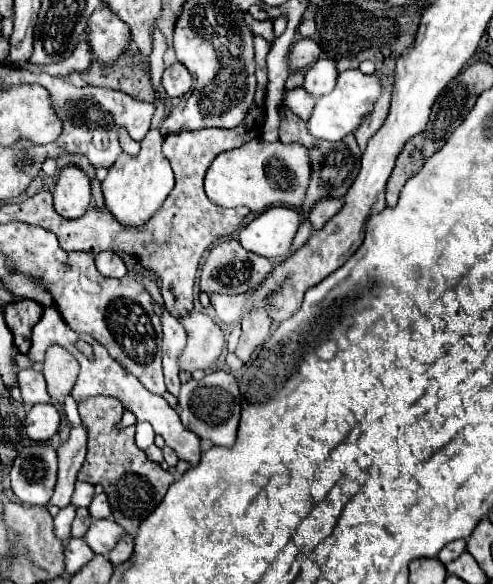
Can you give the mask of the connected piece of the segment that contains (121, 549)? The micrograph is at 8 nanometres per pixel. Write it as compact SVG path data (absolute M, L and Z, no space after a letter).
M125 534L125 536L121 538L121 542L111 550L111 554L109 554L109 562L111 562L113 566L123 564L123 562L127 562L127 560L131 558L131 554L133 554L133 538Z

